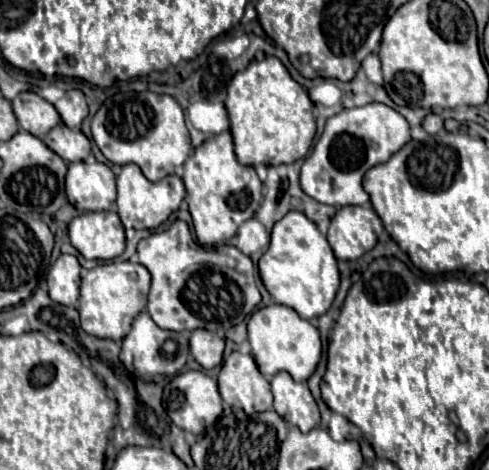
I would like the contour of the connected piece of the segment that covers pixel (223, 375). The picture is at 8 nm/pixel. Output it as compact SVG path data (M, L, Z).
M232 352L218 374L218 390L224 402L242 408L248 416L272 408L268 380L260 374L250 354Z

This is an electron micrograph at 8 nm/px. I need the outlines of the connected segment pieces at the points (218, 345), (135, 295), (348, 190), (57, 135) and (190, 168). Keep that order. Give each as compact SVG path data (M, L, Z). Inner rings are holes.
M198 328L190 334L190 352L202 368L210 370L222 362L224 340L216 332L206 332Z
M104 262L84 272L80 282L80 324L96 338L108 338L120 342L130 326L146 308L146 296L150 290L150 274L142 264L136 262Z
M374 102L360 108L342 110L340 114L326 120L326 128L318 144L314 146L310 158L306 158L300 172L302 190L310 198L322 204L338 208L350 204L366 206L370 204L370 198L362 188L364 172L380 162L386 162L408 140L410 140L410 128L406 118L386 104Z
M66 124L54 126L42 142L66 162L82 162L90 156L90 140L82 132L70 130Z
M230 132L208 138L184 162L186 202L194 220L194 232L202 246L214 246L230 240L238 226L254 216L262 202L262 182L252 166L242 166L236 160Z

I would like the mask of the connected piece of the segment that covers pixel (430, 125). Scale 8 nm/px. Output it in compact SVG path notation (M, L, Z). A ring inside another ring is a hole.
M428 114L428 116L424 118L422 126L424 126L424 130L426 130L428 134L438 134L438 132L444 128L444 120L442 120L438 114Z

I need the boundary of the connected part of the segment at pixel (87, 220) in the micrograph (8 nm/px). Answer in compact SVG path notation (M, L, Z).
M86 212L68 226L72 246L86 260L114 260L124 252L124 226L116 212Z

